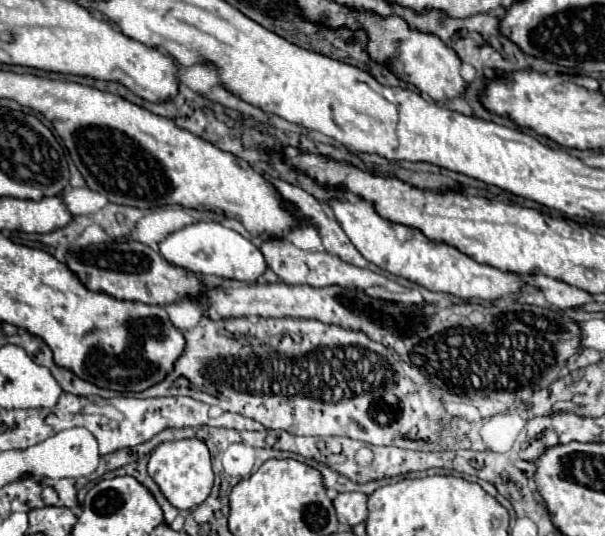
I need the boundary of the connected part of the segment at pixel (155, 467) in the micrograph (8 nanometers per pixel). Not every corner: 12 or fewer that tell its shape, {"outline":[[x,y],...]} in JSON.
{"outline":[[200,439],[160,443],[148,475],[180,511],[212,491]]}

